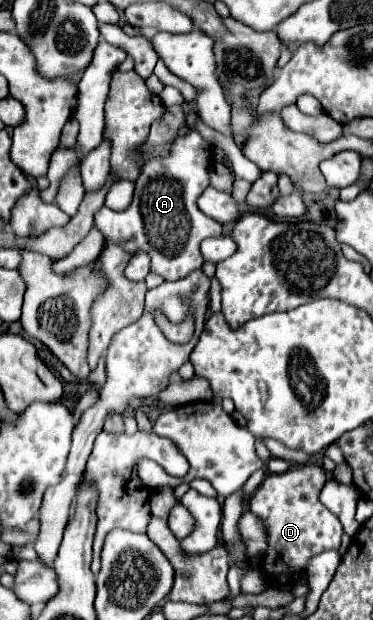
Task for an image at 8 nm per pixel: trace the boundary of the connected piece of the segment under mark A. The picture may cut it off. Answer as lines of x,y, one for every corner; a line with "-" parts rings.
189,130
187,136
173,142
169,156
153,158
143,166
143,172
135,182
135,198
131,206
123,212
103,206
95,214
95,228
131,256
139,250
147,252
151,256
151,272
165,280
179,280
193,270
199,270
205,262
199,244
205,238
221,236
221,224
197,208
199,194
209,186
211,152
213,146
195,130

